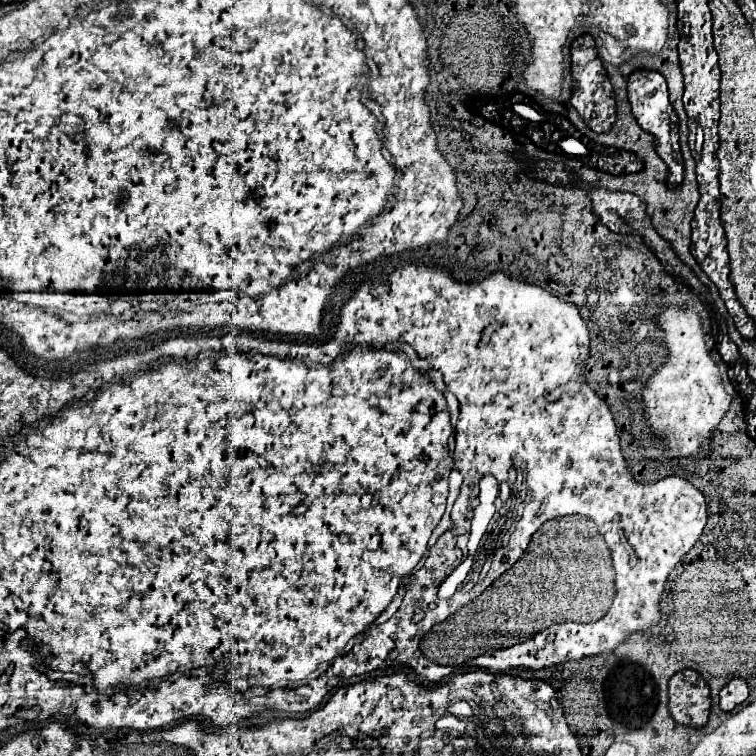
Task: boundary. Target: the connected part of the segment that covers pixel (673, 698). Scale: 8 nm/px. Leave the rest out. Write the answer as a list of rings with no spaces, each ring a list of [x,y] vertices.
[[[686,668],[676,672],[668,684],[668,708],[672,718],[684,726],[704,726],[710,710],[710,690],[704,678]]]

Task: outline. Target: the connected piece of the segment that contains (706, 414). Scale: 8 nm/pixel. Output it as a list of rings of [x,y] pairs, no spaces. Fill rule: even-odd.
[[[670,306],[664,312],[658,312],[654,320],[666,332],[664,340],[668,346],[668,358],[664,366],[648,378],[648,384],[642,392],[646,418],[656,436],[666,436],[666,444],[670,448],[668,458],[696,458],[708,450],[706,440],[710,440],[714,428],[720,424],[732,396],[724,390],[718,366],[704,346],[702,324],[694,310],[680,310]]]

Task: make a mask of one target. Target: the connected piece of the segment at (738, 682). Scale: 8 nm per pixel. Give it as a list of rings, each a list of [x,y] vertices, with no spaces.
[[[732,678],[722,690],[720,690],[720,708],[724,712],[734,710],[748,698],[748,684],[742,678]]]

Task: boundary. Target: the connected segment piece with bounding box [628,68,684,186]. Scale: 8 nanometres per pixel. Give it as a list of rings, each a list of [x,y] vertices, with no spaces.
[[[634,70],[628,76],[628,100],[632,104],[632,114],[638,120],[638,124],[650,132],[652,136],[656,136],[656,146],[658,146],[658,154],[662,156],[662,160],[668,164],[670,168],[670,176],[668,176],[668,186],[678,186],[682,182],[682,174],[684,174],[684,164],[682,164],[682,156],[680,156],[680,146],[678,146],[678,116],[672,108],[672,104],[668,102],[668,88],[666,88],[666,78],[658,72],[658,70]]]

